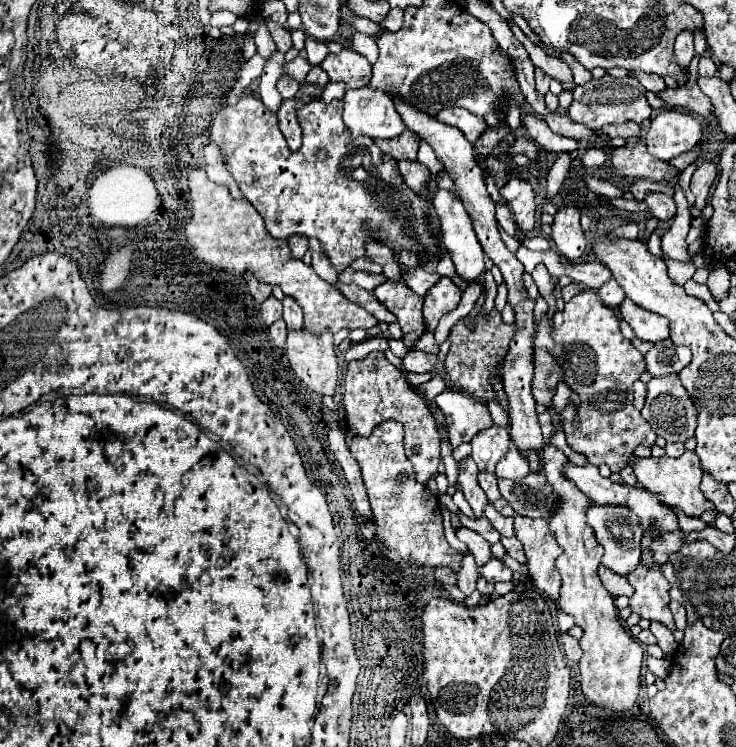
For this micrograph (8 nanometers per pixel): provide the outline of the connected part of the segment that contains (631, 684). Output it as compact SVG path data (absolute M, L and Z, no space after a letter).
M545 445L545 475L551 483L555 495L559 495L559 505L555 515L549 519L549 529L555 533L559 547L563 553L557 559L557 569L563 577L559 609L575 617L575 625L583 629L583 637L579 639L579 647L583 651L579 659L581 671L581 691L591 705L609 709L613 713L631 711L637 701L641 687L641 661L643 649L641 645L625 631L621 621L617 619L615 599L605 591L603 583L597 577L597 567L601 563L603 547L597 543L593 529L585 521L585 511L589 507L589 499L561 475L561 467L567 463L567 457L557 451L553 445Z

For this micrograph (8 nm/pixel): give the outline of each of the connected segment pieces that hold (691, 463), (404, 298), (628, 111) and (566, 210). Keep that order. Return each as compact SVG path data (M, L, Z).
M685 451L679 459L671 459L671 457L635 459L635 457L631 457L629 465L635 469L635 475L637 475L637 481L641 483L641 487L645 487L651 493L657 493L665 505L679 507L687 517L701 517L705 511L715 509L713 503L709 499L705 499L705 495L699 489L703 469L699 465L695 451Z
M385 281L375 287L373 295L383 303L399 321L403 331L403 343L407 351L413 351L419 337L425 333L425 323L421 315L423 297L413 293L409 287L401 285L401 281Z
M605 75L601 79L591 79L587 85L575 87L573 103L569 107L569 117L593 131L599 131L603 125L611 123L625 123L625 121L643 123L645 119L651 117L651 107L645 99L645 87L641 87L637 79L631 77L615 79L611 75Z
M567 205L561 211L557 211L553 223L551 239L557 245L559 253L569 261L579 259L585 251L585 235L579 225L579 219L581 219L581 211L575 209L573 205Z

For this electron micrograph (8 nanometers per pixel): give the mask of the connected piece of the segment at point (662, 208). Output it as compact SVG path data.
M649 193L647 199L645 199L645 203L649 205L651 215L657 217L659 221L669 221L677 213L675 201L669 195L663 195L663 193Z

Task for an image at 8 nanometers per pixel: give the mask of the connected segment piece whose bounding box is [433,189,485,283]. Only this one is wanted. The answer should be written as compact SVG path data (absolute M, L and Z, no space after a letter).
M439 189L435 199L433 199L433 203L435 203L435 209L437 209L439 219L441 219L441 243L451 253L451 259L453 259L457 275L461 279L465 279L467 283L479 283L479 277L485 271L483 269L483 251L481 251L481 245L477 243L477 235L473 231L471 219L467 215L461 199L457 195L451 195L445 189Z

